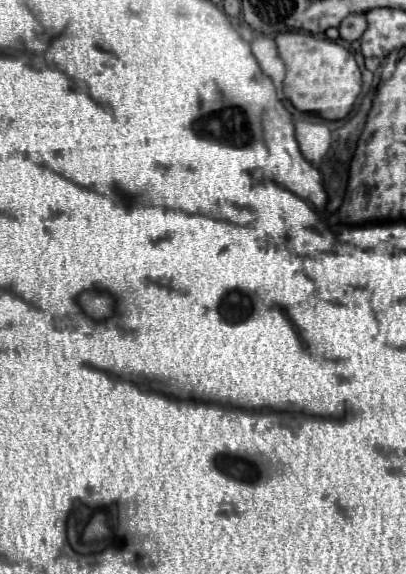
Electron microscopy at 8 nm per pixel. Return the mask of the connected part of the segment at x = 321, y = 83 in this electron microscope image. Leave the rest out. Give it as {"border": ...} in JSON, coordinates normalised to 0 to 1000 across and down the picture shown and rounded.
{"border":[[[707,54],[682,61],[687,96],[707,113],[707,134],[697,141],[702,169],[736,193],[771,193],[815,204],[796,207],[845,207],[865,193],[879,166],[889,162],[889,124],[874,110],[865,89],[815,68],[786,68],[766,57]]]}

